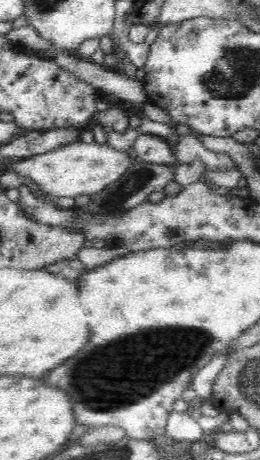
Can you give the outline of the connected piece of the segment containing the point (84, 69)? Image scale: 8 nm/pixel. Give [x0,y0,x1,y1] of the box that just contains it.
[46,54,148,108]

